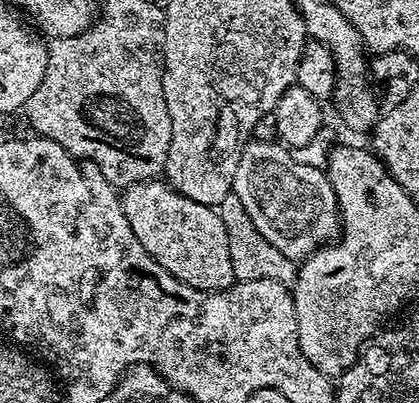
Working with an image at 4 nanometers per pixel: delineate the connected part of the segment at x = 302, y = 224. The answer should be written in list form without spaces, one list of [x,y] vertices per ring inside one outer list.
[[[250,140],[243,150],[243,160],[235,167],[233,194],[243,203],[251,223],[259,227],[259,235],[271,243],[278,251],[283,251],[287,259],[300,263],[310,257],[322,245],[337,240],[341,232],[341,212],[337,210],[337,196],[329,182],[329,174],[324,168],[316,169],[313,165],[304,165],[296,161],[294,154],[284,144],[272,145],[269,141]]]

